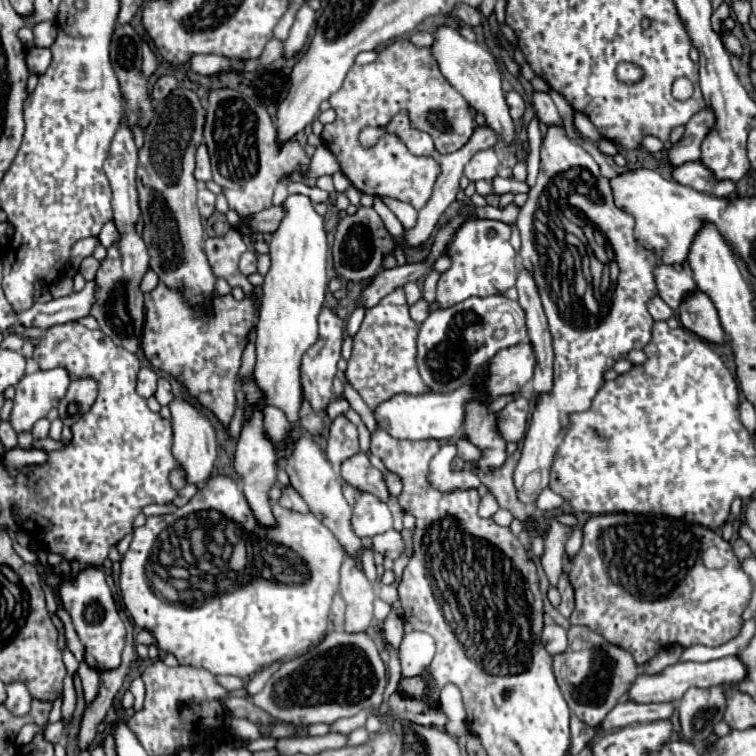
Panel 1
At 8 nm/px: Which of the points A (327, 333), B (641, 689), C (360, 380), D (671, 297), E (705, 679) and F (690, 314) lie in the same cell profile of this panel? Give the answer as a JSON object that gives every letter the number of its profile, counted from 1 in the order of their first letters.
{"A":1,"B":2,"C":3,"D":4,"E":2,"F":5}

